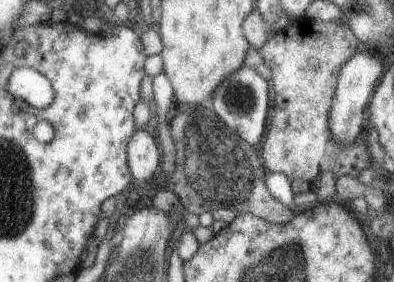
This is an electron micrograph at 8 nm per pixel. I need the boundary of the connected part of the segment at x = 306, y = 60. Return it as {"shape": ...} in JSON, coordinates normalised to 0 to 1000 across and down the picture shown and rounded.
{"shape":[[[761,64],[741,67],[728,78],[711,113],[695,117],[695,124],[685,128],[652,174],[660,202],[665,202],[670,230],[680,238],[680,252],[688,259],[690,287],[690,415],[685,415],[685,436],[680,436],[680,457],[675,457],[670,500],[662,504],[665,528],[660,528],[660,564],[665,564],[665,578],[670,582],[678,610],[711,610],[734,638],[744,638],[756,628],[756,635],[766,635],[787,649],[807,617],[817,617],[822,610],[843,610],[850,621],[850,635],[855,635],[863,621],[906,628],[909,613],[914,613],[919,599],[944,589],[944,578],[937,567],[937,535],[929,507],[919,493],[919,479],[914,479],[896,511],[886,511],[878,525],[863,525],[848,496],[838,493],[840,479],[830,447],[832,390],[838,387],[838,369],[850,326],[860,245],[871,223],[878,223],[883,209],[888,209],[893,195],[914,174],[914,167],[916,160],[909,138],[904,138],[904,128],[891,113],[891,103],[873,85],[858,78],[820,78],[817,71],[805,67]]]}

